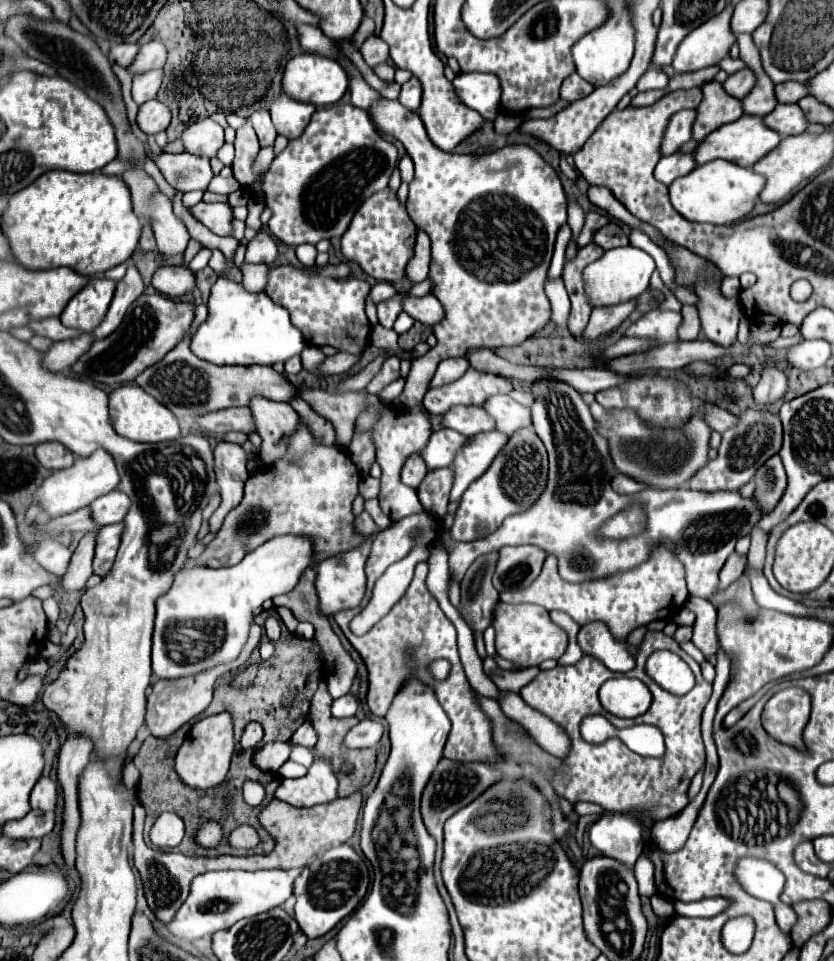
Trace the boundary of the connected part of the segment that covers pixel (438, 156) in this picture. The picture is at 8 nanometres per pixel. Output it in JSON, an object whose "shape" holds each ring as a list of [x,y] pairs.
{"shape":[[[379,99],[371,109],[369,109],[373,121],[377,123],[377,127],[385,133],[391,133],[393,137],[397,137],[407,153],[411,155],[413,163],[415,163],[415,177],[413,181],[409,183],[409,195],[407,195],[407,211],[409,211],[409,217],[413,219],[413,223],[423,229],[429,237],[431,237],[431,271],[429,271],[429,279],[433,283],[433,289],[431,293],[441,301],[443,309],[445,309],[445,319],[441,323],[437,323],[433,327],[433,333],[437,337],[437,345],[423,357],[411,361],[411,373],[409,377],[405,379],[405,389],[403,393],[393,401],[397,407],[417,407],[417,403],[423,399],[423,395],[427,393],[429,389],[429,381],[439,365],[439,361],[447,359],[447,357],[461,357],[465,355],[465,351],[469,347],[515,347],[519,343],[523,343],[527,337],[535,335],[537,331],[541,331],[549,321],[551,321],[551,305],[549,305],[549,299],[543,291],[543,283],[547,281],[547,269],[549,269],[549,263],[551,263],[551,255],[553,255],[553,243],[555,243],[555,235],[559,231],[559,227],[567,221],[567,197],[565,197],[565,191],[561,187],[561,181],[559,177],[555,175],[555,171],[539,157],[539,153],[535,153],[531,147],[527,145],[507,145],[503,149],[495,149],[495,151],[487,151],[487,153],[481,153],[481,155],[459,155],[459,153],[447,153],[447,151],[441,151],[439,147],[435,147],[431,143],[431,139],[427,137],[427,131],[423,127],[423,121],[419,117],[417,111],[411,111],[407,107],[403,107],[399,101],[389,101],[389,99]]]}

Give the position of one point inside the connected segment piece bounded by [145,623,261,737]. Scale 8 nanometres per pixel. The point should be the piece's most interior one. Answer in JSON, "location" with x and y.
{"location":[173,702]}

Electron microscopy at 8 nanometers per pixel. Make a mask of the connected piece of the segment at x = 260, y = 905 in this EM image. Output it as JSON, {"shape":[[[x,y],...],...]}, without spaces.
{"shape":[[[283,869],[271,871],[213,871],[197,875],[191,883],[191,893],[187,901],[177,911],[175,919],[169,923],[169,931],[187,941],[195,941],[205,935],[213,935],[219,929],[227,929],[239,919],[259,915],[283,905],[293,889],[293,877]]]}

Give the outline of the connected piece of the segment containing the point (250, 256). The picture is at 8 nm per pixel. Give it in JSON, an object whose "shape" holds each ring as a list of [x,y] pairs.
{"shape":[[[257,231],[257,235],[247,243],[245,261],[247,263],[271,263],[277,257],[277,243],[275,239],[265,231]]]}

